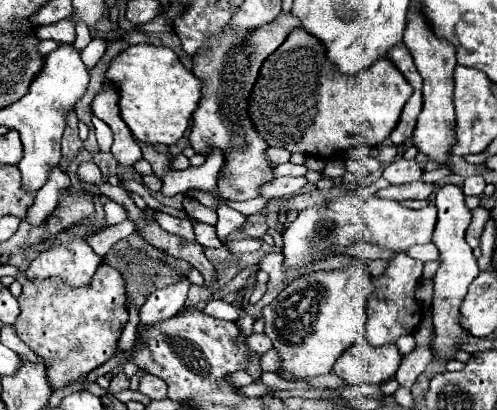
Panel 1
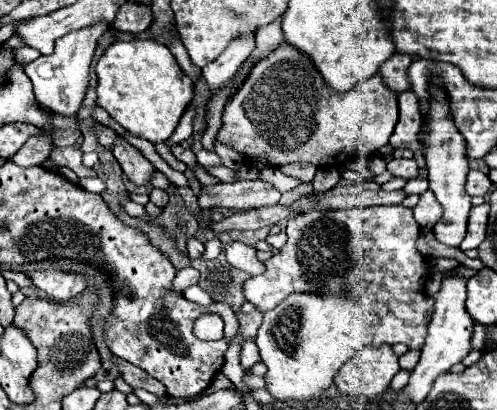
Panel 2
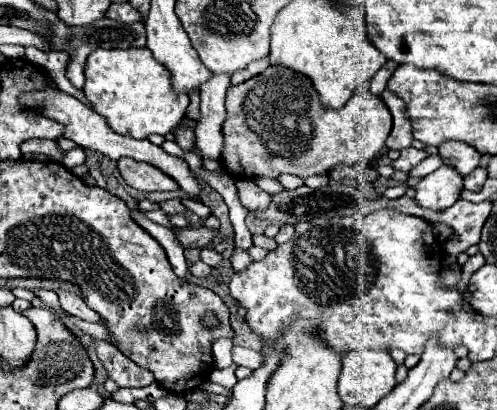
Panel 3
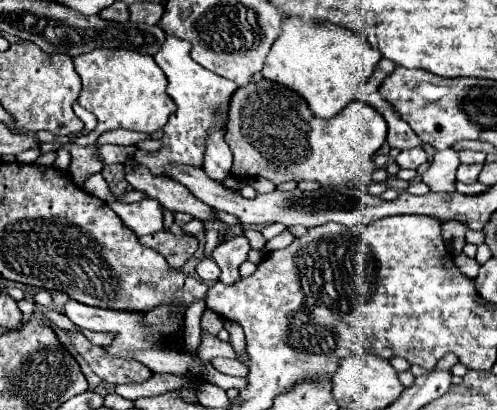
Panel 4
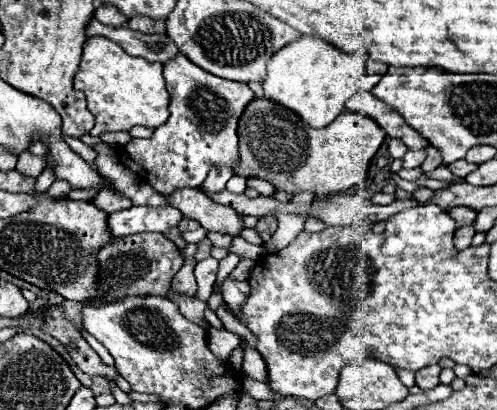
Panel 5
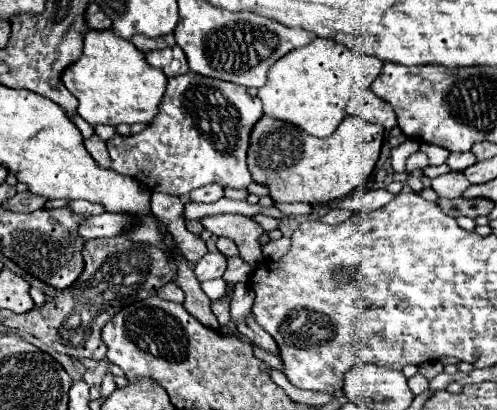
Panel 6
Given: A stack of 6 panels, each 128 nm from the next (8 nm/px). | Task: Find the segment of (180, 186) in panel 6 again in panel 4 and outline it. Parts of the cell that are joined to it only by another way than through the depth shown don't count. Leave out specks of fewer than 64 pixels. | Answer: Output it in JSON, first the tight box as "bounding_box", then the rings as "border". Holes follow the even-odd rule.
{"bounding_box":[134,34,238,176],"border":[[[166,34],[164,44],[160,50],[154,54],[156,64],[162,68],[162,72],[168,78],[168,96],[178,104],[178,110],[170,116],[168,124],[164,126],[164,138],[162,138],[162,148],[158,152],[146,152],[146,150],[136,150],[134,158],[148,166],[150,172],[156,176],[164,176],[162,168],[164,164],[190,164],[190,166],[202,166],[204,162],[204,136],[208,128],[216,122],[214,112],[218,110],[222,114],[222,124],[226,124],[226,104],[232,96],[232,92],[238,88],[234,82],[202,68],[198,62],[192,60],[190,56],[190,44],[182,38],[176,38],[174,34]]]}

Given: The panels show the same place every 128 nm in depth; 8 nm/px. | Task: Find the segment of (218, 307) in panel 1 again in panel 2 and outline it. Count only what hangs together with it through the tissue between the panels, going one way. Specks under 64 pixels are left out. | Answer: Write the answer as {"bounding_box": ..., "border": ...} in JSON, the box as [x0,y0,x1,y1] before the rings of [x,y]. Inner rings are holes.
{"bounding_box":[184,286,214,306],"border":[[[198,286],[188,288],[188,292],[184,292],[184,296],[186,296],[190,302],[196,302],[196,304],[200,304],[200,306],[214,304],[214,300],[212,300],[212,298],[202,290],[202,288],[198,288]]]}

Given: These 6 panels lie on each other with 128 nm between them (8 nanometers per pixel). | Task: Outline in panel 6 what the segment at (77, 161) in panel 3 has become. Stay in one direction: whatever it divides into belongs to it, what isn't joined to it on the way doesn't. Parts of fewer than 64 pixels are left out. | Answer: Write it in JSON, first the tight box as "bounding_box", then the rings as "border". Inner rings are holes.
{"bounding_box":[62,30,166,124],"border":[[[88,30],[84,52],[76,64],[62,74],[64,86],[78,98],[78,114],[90,124],[150,124],[158,114],[158,104],[166,90],[166,76],[160,68],[146,64],[142,52],[112,30]]]}

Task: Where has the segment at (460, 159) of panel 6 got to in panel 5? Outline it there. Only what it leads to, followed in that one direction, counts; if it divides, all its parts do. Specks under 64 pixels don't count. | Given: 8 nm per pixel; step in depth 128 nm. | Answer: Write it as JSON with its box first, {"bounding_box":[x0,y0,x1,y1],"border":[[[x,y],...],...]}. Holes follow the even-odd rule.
{"bounding_box":[448,160,478,178],"border":[[[458,160],[456,164],[452,164],[452,166],[448,166],[450,170],[452,170],[452,174],[456,174],[456,176],[460,176],[460,178],[466,178],[470,172],[474,172],[478,166],[476,164],[470,164],[470,162],[466,162],[466,160]]]}

